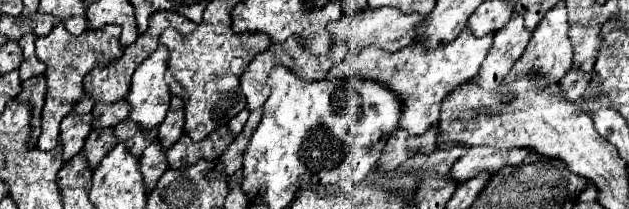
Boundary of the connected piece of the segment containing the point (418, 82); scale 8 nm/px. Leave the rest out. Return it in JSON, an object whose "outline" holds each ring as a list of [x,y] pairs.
{"outline":[[[463,29],[455,41],[441,43],[437,45],[437,49],[427,49],[423,41],[415,41],[395,53],[369,45],[367,49],[363,49],[363,55],[359,59],[343,59],[329,71],[329,77],[369,77],[389,85],[389,89],[403,97],[407,107],[399,121],[399,127],[407,129],[411,135],[419,135],[439,121],[439,103],[443,101],[443,97],[461,81],[467,81],[479,73],[479,67],[487,51],[491,49],[491,43],[493,33],[475,37],[471,29]]]}

